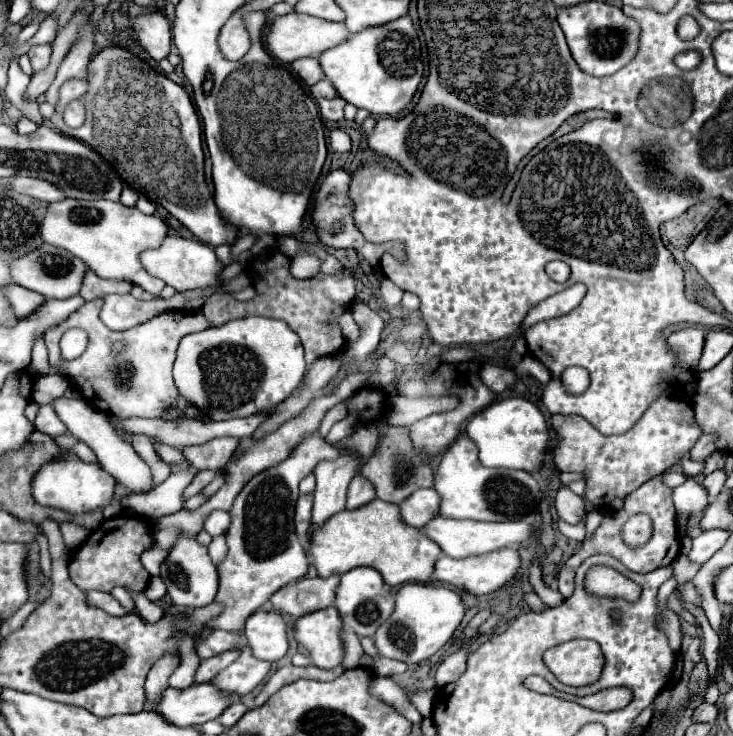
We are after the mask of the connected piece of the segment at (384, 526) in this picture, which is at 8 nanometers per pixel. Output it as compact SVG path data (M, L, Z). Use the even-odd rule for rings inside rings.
M379 498L357 510L337 512L331 516L331 520L327 520L327 524L323 524L323 528L309 528L305 552L321 578L345 574L357 566L371 566L379 570L389 586L427 582L431 578L435 560L441 556L441 548L433 540L401 520L397 504L383 502Z

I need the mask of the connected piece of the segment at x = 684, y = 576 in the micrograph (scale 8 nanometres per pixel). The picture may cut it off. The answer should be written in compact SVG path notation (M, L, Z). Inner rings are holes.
M679 554L677 560L673 562L673 572L675 572L679 584L683 584L687 580L693 580L693 576L699 572L699 568L701 568L699 564L691 564L684 554Z

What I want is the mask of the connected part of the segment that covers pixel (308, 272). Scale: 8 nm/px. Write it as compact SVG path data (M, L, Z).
M303 254L303 256L295 256L293 260L291 260L291 274L295 276L295 278L313 278L313 276L317 276L319 274L319 260L313 256L307 256L307 254Z

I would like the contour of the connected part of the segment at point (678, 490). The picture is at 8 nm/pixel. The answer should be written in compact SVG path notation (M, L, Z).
M687 476L687 480L681 486L673 488L672 500L675 502L677 510L687 516L701 512L709 502L705 488L699 486L695 482L695 478L691 478L691 476Z

